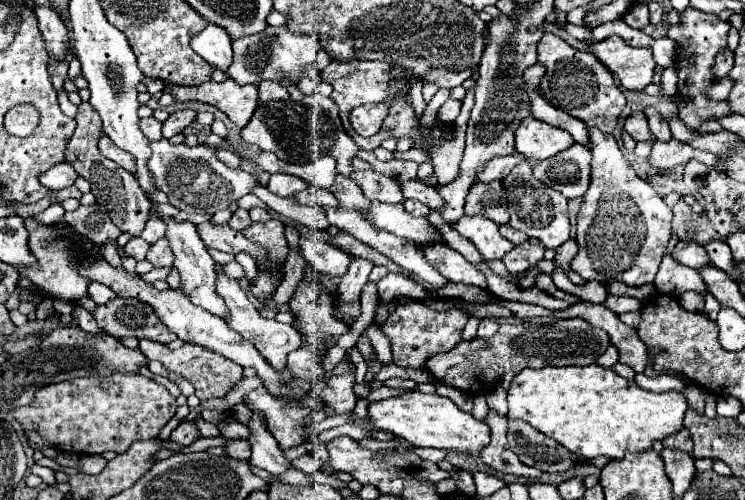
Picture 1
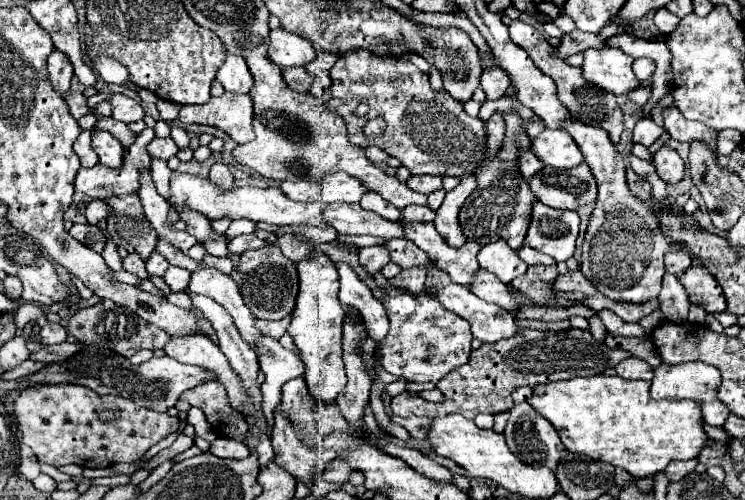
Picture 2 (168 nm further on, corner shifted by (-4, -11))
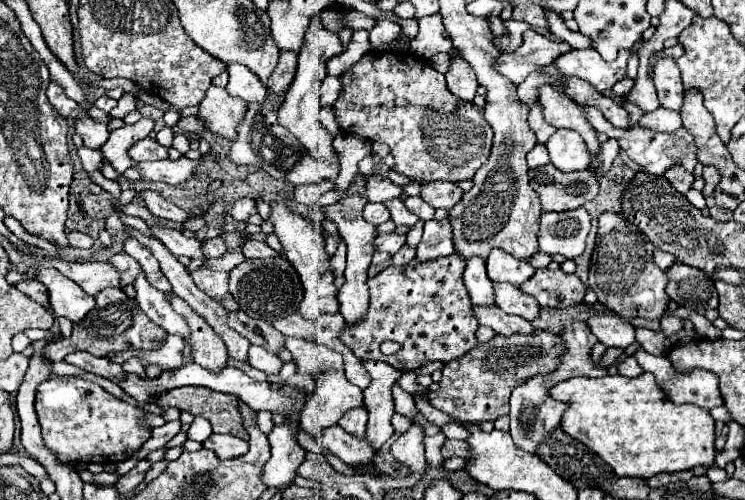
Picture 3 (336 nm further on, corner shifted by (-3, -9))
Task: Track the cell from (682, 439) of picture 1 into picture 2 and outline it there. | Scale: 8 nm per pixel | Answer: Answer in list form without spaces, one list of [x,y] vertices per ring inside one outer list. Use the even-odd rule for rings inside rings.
[[[690,459],[690,461],[672,461],[664,471],[666,471],[666,477],[670,479],[670,481],[680,481],[682,477],[686,477],[688,473],[692,473],[694,471],[694,467],[696,467],[696,459]]]

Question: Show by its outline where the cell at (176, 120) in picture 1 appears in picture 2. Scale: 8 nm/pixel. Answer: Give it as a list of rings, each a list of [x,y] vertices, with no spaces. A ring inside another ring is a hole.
[[[154,137],[148,145],[148,153],[150,157],[160,157],[160,159],[170,159],[178,153],[178,147],[174,143],[172,137]]]

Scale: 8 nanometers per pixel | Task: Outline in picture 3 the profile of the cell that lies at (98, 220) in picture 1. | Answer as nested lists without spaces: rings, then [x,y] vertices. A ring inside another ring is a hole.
[[[71,231],[67,235],[67,239],[69,239],[69,245],[75,247],[75,249],[89,249],[89,247],[93,247],[93,239],[89,235],[85,235],[85,233],[79,233],[79,231]]]

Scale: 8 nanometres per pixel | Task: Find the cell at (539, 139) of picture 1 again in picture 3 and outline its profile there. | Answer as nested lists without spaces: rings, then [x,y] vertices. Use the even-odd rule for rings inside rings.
[[[557,129],[555,135],[547,141],[547,151],[551,155],[551,163],[559,171],[583,171],[589,169],[593,153],[587,149],[587,143],[577,131]]]

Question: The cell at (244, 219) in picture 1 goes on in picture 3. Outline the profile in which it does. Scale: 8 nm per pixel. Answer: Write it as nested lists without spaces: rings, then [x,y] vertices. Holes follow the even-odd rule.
[[[249,241],[249,243],[245,243],[243,253],[245,253],[247,259],[255,259],[255,257],[259,257],[259,259],[269,259],[269,257],[277,257],[277,255],[279,255],[277,251],[273,251],[273,249],[271,249],[267,243],[263,243],[263,241]]]

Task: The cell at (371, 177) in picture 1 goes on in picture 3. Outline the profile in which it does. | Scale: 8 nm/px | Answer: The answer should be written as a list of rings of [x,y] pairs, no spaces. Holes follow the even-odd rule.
[[[369,203],[367,209],[363,209],[363,217],[373,225],[381,225],[389,221],[389,209],[383,203]]]

